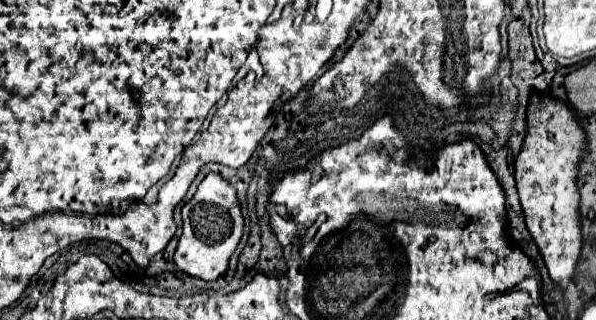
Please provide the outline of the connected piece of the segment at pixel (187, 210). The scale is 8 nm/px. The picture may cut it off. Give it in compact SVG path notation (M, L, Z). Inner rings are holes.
M209 173L197 187L193 199L183 205L183 235L175 251L175 265L197 279L215 281L227 271L229 257L233 255L239 239L227 239L235 225L241 225L241 205L235 189L219 175Z

